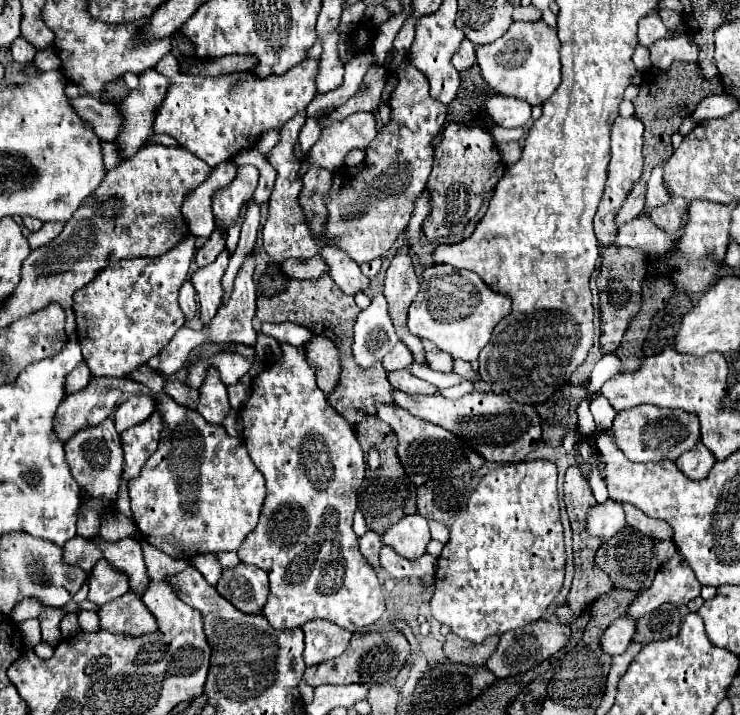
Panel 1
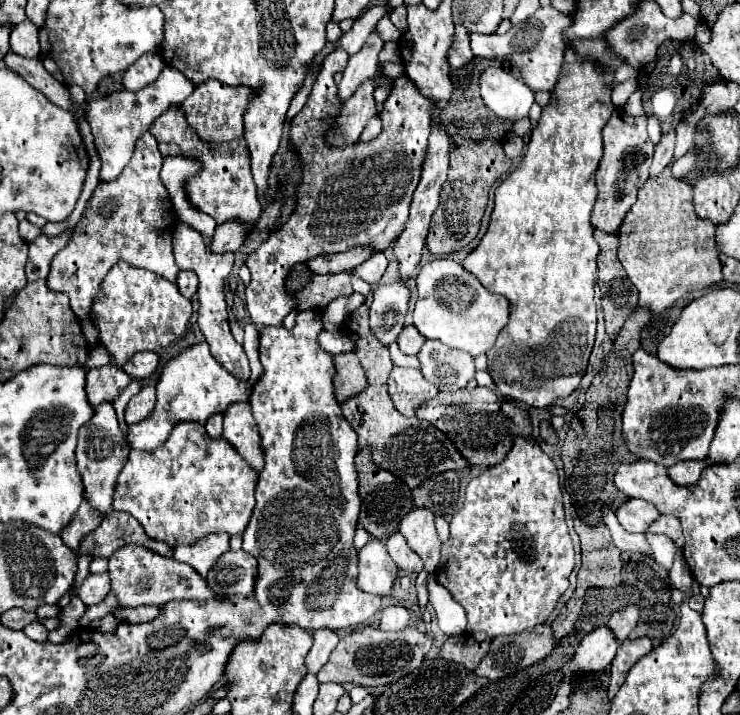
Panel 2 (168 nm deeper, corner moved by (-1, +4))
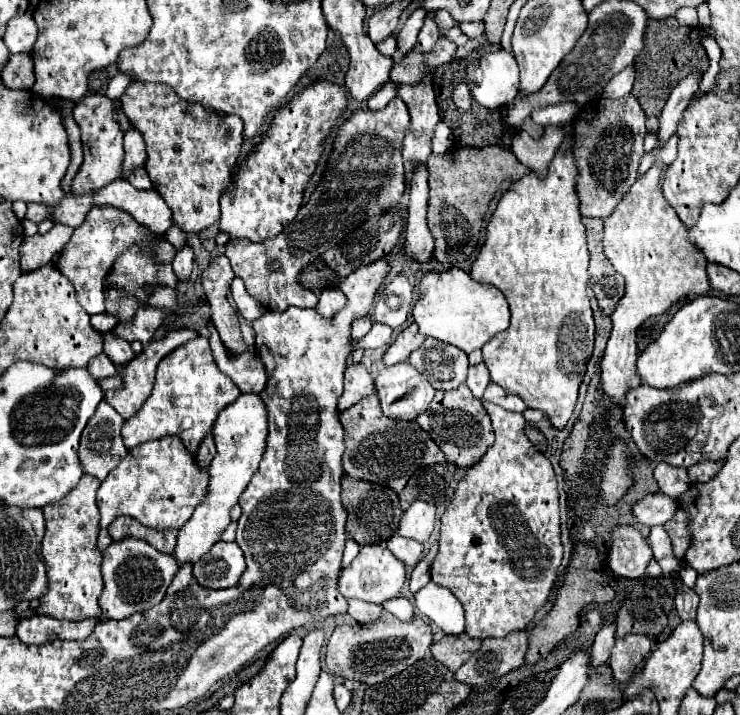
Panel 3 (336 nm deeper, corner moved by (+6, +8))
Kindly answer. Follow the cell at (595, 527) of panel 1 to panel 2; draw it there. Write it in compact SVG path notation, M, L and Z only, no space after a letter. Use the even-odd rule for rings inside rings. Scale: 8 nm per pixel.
M629 499L617 511L619 523L631 533L647 533L647 529L661 517L655 505L643 499Z

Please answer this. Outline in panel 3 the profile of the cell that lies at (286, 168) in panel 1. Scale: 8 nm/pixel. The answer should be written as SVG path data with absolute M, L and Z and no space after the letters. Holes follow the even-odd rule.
M398 97L392 99L384 111L354 111L336 129L324 175L310 199L300 207L296 219L274 239L262 243L234 239L226 245L226 257L236 277L244 279L250 297L270 311L284 311L290 305L316 307L318 297L298 283L302 267L316 261L330 247L336 247L338 241L366 219L384 215L400 205L404 195L402 139L406 131L410 131L410 115Z

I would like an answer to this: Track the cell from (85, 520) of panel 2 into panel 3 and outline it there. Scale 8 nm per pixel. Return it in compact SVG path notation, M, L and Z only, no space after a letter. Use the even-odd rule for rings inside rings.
M84 475L74 491L60 499L60 503L52 503L44 507L46 519L46 535L42 539L42 555L46 561L48 573L48 593L40 599L42 605L38 607L40 615L56 617L56 619L72 619L80 621L86 617L102 617L98 607L98 597L102 593L102 573L100 563L102 555L96 549L98 537L98 521L100 511L96 505L96 491L100 481L90 475Z

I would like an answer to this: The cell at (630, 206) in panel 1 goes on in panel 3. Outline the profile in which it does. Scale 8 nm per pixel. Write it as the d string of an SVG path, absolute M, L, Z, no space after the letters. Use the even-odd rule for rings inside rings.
M690 73L686 79L682 79L670 93L662 115L660 115L660 127L658 127L658 141L666 143L670 139L670 135L676 131L684 109L688 107L688 101L692 99L694 91L698 89L700 83L700 73Z

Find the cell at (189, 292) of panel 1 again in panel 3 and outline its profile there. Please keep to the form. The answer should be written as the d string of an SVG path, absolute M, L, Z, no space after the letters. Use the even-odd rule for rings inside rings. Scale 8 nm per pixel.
M184 247L182 251L176 253L176 257L172 261L172 267L174 267L174 275L178 275L178 281L184 281L184 279L190 277L190 273L192 273L192 261L194 261L192 247Z

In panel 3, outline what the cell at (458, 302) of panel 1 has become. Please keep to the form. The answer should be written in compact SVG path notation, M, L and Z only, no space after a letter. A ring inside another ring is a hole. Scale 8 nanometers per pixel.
M450 267L446 271L426 271L420 279L420 291L422 297L412 311L420 333L456 345L464 353L480 349L484 343L488 343L488 339L510 325L506 297L492 285L474 283L474 279L458 267Z

